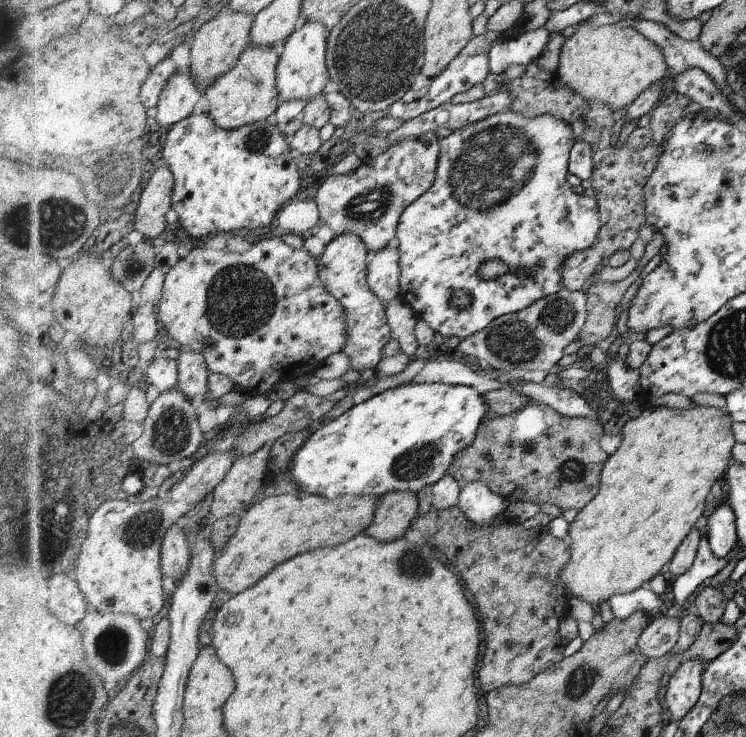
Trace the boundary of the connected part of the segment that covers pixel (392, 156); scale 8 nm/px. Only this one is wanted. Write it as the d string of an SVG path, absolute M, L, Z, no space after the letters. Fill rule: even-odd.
M428 131L395 142L381 155L364 161L353 173L343 175L334 173L329 176L318 188L314 200L322 220L321 224L327 224L335 237L344 233L357 234L364 240L368 252L378 252L385 249L386 245L395 243L397 226L405 210L434 184L440 149L436 133Z

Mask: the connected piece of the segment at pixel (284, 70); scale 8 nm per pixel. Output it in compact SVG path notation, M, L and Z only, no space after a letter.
M301 22L298 28L285 40L278 65L278 90L280 100L310 101L322 93L331 80L326 53L328 52L328 28L324 23Z

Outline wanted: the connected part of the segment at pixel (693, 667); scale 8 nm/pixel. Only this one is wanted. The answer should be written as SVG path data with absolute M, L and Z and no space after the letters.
M687 659L672 673L665 694L672 720L682 720L697 704L703 688L706 663L699 659Z

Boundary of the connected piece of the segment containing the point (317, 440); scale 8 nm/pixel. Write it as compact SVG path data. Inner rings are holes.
M406 383L398 387L393 387L380 394L374 395L365 402L358 403L342 416L336 418L329 424L319 426L312 430L309 440L305 442L302 448L295 454L292 464L289 466L286 473L291 473L294 479L298 483L298 491L304 491L305 493L317 494L328 498L341 497L345 494L351 495L372 495L375 497L382 497L386 493L392 493L394 491L412 491L418 493L426 486L432 486L438 481L441 481L449 474L450 468L454 458L458 453L469 448L473 444L477 437L480 428L485 424L490 407L484 400L483 393L477 391L475 388L466 385L449 385L448 383Z

